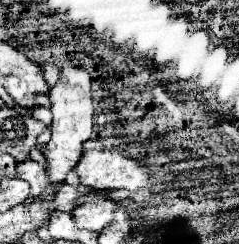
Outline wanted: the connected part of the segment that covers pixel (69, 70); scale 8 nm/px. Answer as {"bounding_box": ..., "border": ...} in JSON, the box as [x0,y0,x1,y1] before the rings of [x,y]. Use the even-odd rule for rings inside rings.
{"bounding_box":[41,61,93,185],"border":[[[71,61],[63,63],[61,67],[61,79],[55,87],[49,91],[51,111],[53,111],[53,123],[51,123],[51,141],[41,145],[41,153],[47,159],[47,173],[55,185],[65,185],[67,173],[77,165],[83,143],[91,139],[93,133],[93,99],[91,99],[91,77],[83,67],[75,67]]]}

